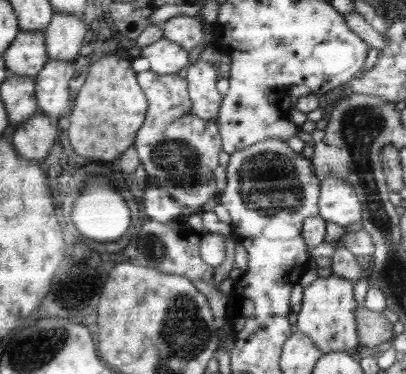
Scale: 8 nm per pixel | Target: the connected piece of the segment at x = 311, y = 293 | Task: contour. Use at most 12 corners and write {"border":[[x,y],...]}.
{"border":[[352,282],[304,288],[296,327],[324,352],[356,351]]}

